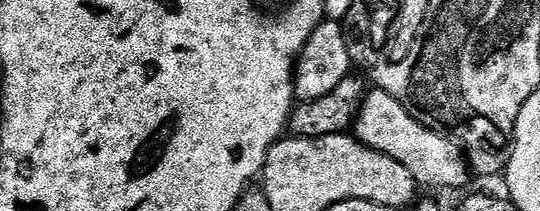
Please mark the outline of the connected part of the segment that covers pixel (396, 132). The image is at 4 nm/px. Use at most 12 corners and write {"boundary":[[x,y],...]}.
{"boundary":[[381,87],[352,133],[404,163],[415,186],[462,189],[461,148],[408,115]]}

